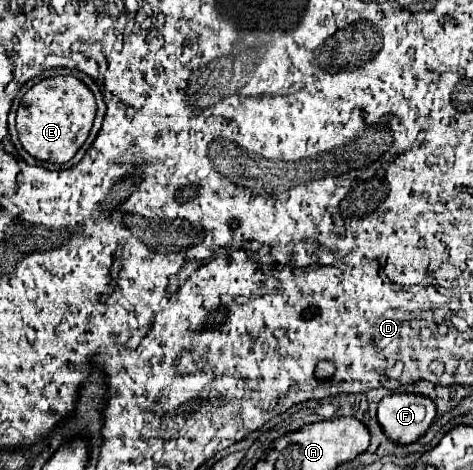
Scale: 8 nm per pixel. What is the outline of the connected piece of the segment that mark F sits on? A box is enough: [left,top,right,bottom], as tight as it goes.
[377,393,435,445]

